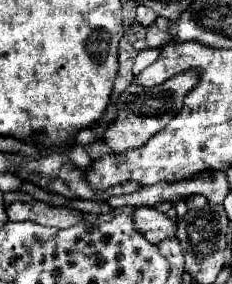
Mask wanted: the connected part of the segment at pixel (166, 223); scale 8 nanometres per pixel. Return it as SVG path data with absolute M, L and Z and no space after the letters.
M137 206L133 212L135 228L143 232L143 236L151 244L159 244L163 238L175 238L175 220L171 220L167 214L157 212L151 206Z

